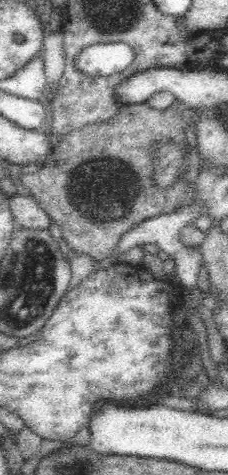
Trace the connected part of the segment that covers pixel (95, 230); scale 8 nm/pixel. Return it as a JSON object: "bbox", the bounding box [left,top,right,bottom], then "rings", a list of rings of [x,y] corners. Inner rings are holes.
{"bbox":[17,99,197,262],"rings":[[[175,99],[175,102],[165,110],[155,110],[154,107],[149,106],[147,102],[126,105],[125,108],[121,110],[121,113],[111,120],[85,124],[85,126],[81,126],[79,130],[73,130],[64,137],[59,138],[59,142],[55,147],[55,156],[57,157],[58,165],[56,165],[54,169],[46,169],[44,167],[43,169],[25,170],[23,173],[21,173],[20,169],[20,177],[18,174],[17,177],[21,180],[22,185],[29,190],[28,194],[35,198],[37,203],[39,203],[39,206],[46,211],[49,218],[53,219],[53,221],[60,226],[61,238],[67,242],[68,247],[71,250],[74,250],[74,252],[84,252],[84,254],[88,254],[92,260],[99,262],[100,260],[109,257],[114,252],[115,248],[118,246],[120,238],[133,225],[140,223],[142,220],[175,211],[175,208],[181,206],[181,204],[184,204],[184,206],[191,205],[192,195],[195,194],[195,183],[187,183],[187,180],[183,177],[177,182],[177,184],[175,184],[175,186],[173,186],[173,188],[167,189],[166,192],[158,192],[158,190],[152,186],[151,170],[153,170],[153,166],[151,166],[151,162],[147,162],[148,152],[143,152],[143,150],[148,150],[147,146],[150,146],[155,139],[159,139],[165,135],[171,137],[171,139],[175,139],[175,141],[183,142],[183,140],[186,140],[185,126],[187,126],[187,124],[193,124],[193,126],[197,125],[195,112],[179,101],[179,99]]]}

